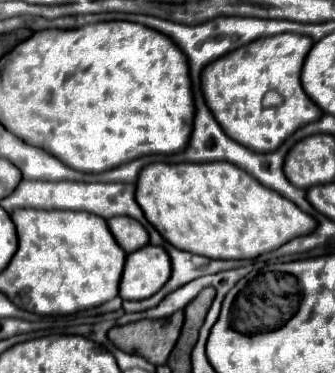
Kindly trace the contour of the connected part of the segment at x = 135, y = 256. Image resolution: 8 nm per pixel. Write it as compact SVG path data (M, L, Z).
M147 244L131 252L121 276L119 296L123 300L143 300L163 288L171 276L171 258L163 246Z

